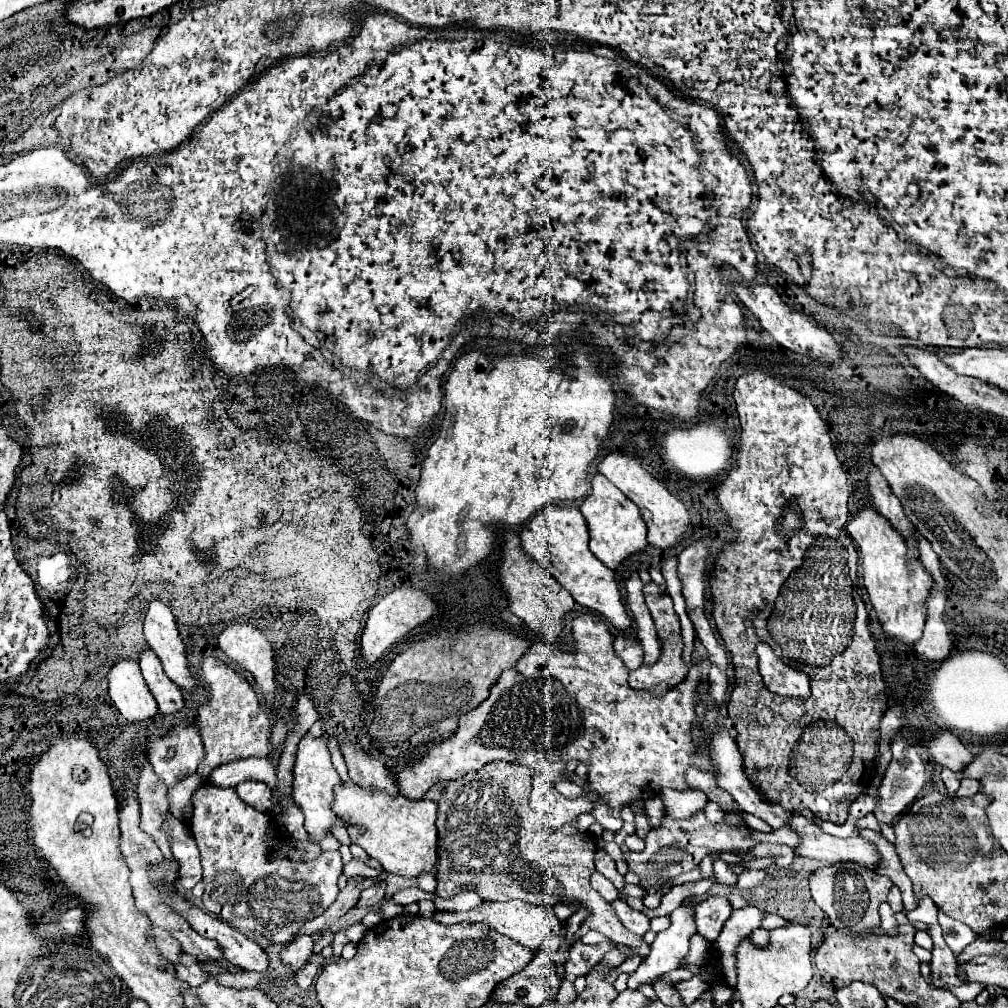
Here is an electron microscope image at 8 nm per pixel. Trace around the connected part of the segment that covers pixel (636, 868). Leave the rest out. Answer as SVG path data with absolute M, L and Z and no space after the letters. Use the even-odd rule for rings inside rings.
M703 813L695 815L695 819L687 819L687 821L677 821L677 819L669 819L669 815L663 817L663 825L659 829L649 831L647 839L645 839L645 851L641 853L625 853L629 871L637 873L641 877L641 885L643 889L651 887L657 883L659 877L677 877L685 871L691 871L693 867L697 867L705 855L709 853L717 853L717 851L749 851L753 847L753 843L749 843L749 837L745 835L745 831L741 831L741 835L737 835L737 831L729 831L729 827L723 825L711 825Z

